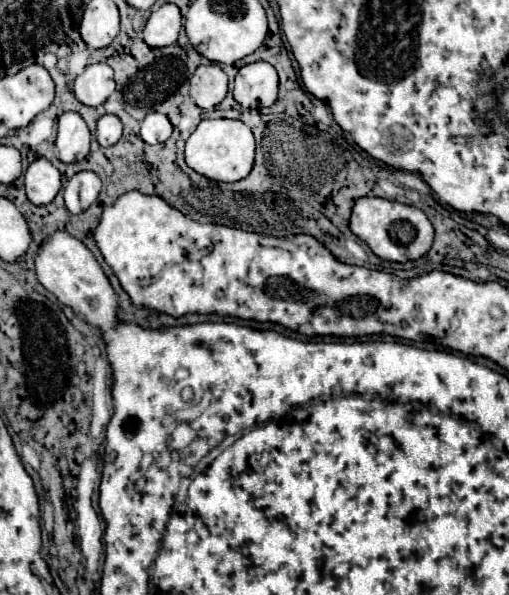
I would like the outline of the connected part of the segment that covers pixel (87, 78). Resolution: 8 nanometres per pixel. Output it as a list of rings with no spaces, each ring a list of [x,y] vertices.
[[[105,62],[91,64],[75,80],[75,96],[87,106],[101,106],[115,92],[113,70]]]

